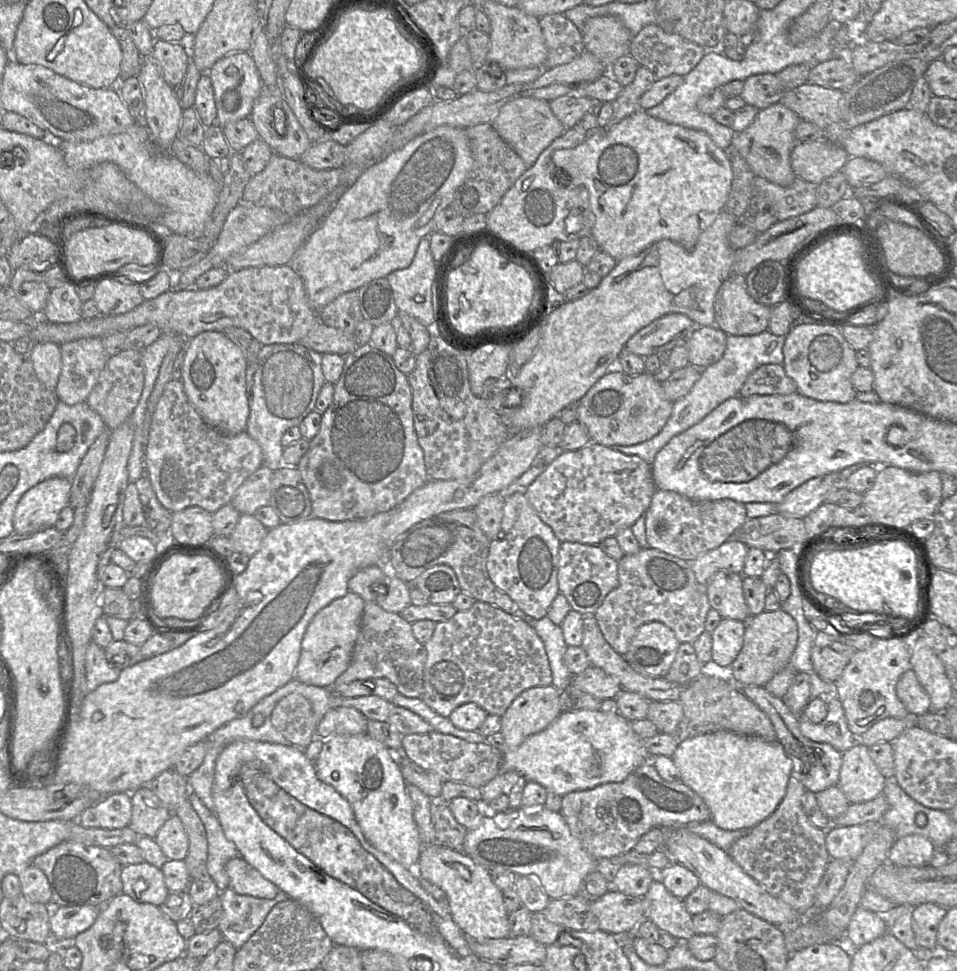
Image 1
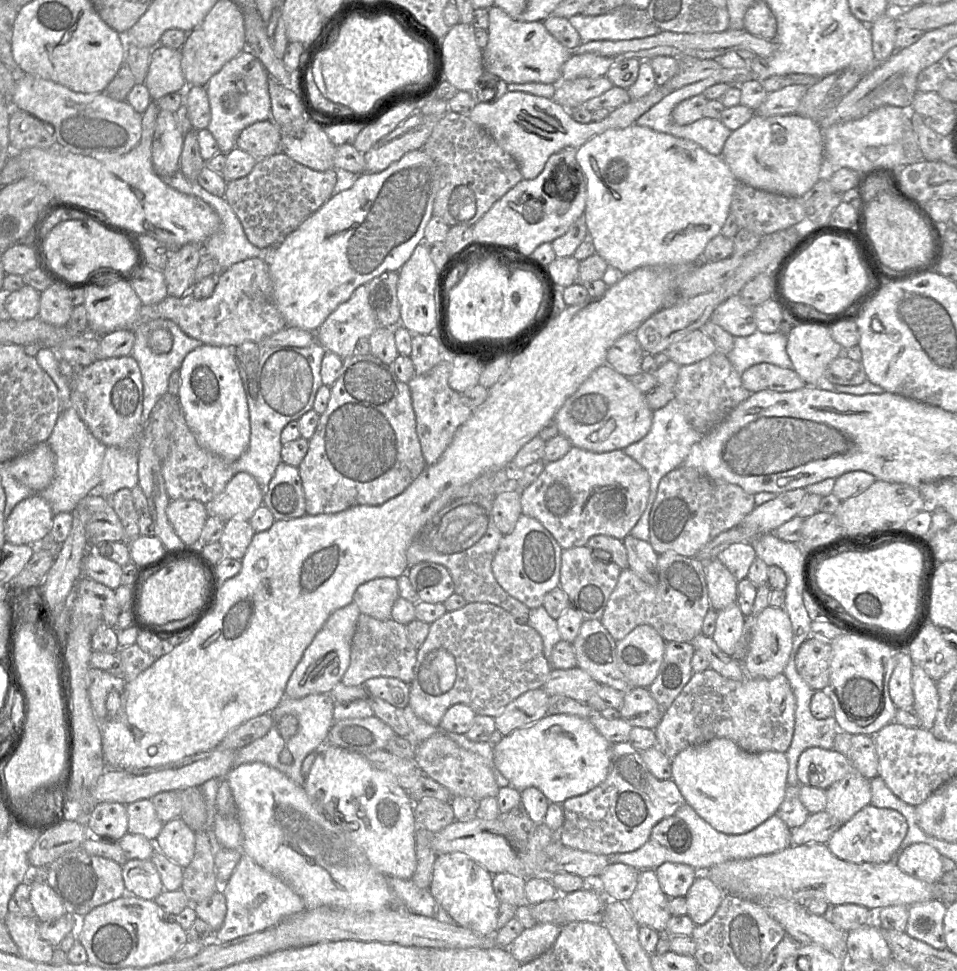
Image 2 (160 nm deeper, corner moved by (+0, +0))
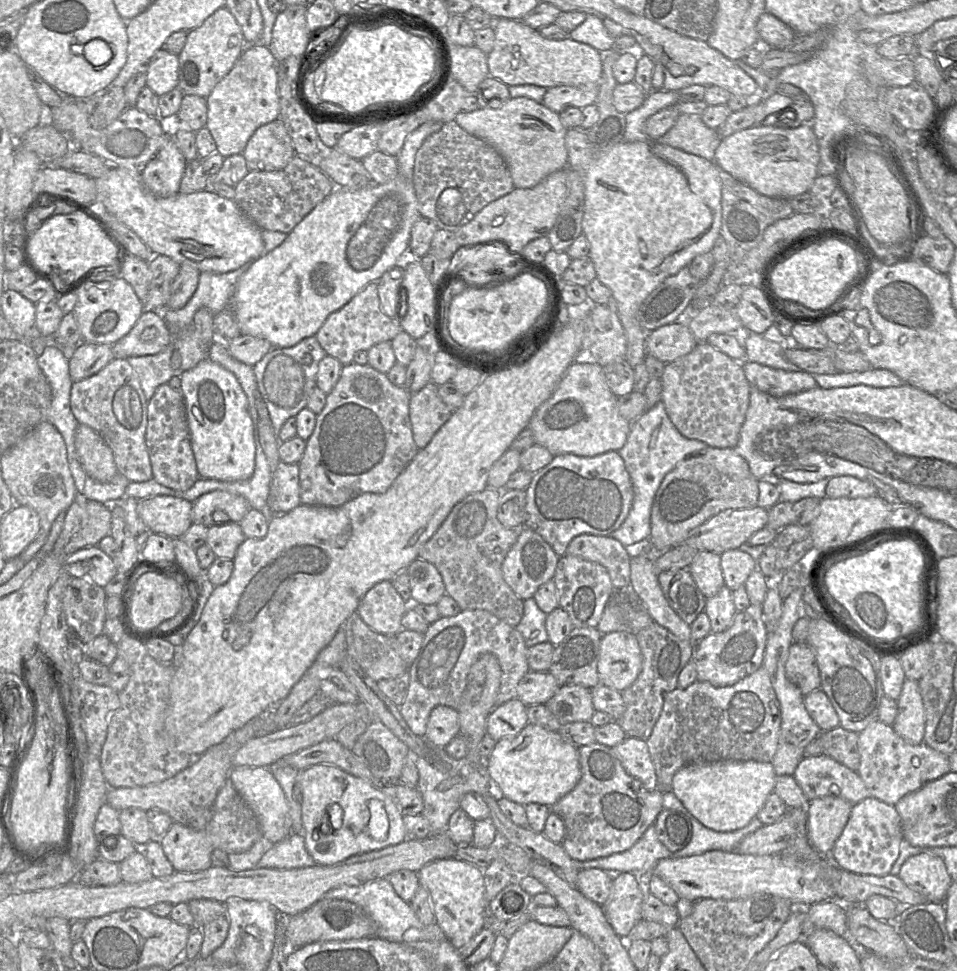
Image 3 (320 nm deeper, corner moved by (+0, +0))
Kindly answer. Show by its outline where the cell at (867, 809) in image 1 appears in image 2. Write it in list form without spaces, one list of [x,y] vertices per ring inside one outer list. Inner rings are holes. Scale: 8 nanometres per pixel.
[[[825,810],[810,813],[801,826],[790,829],[790,843],[792,845],[804,845],[806,843],[826,844],[831,835],[842,825]]]

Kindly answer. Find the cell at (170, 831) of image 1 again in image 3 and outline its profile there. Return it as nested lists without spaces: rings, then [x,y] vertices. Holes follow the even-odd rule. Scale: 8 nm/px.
[[[227,778],[217,794],[212,818],[204,830],[195,830],[179,822],[173,822],[160,838],[160,844],[175,872],[196,872],[212,866],[213,850],[222,849],[229,854],[244,852],[261,837],[256,815]]]

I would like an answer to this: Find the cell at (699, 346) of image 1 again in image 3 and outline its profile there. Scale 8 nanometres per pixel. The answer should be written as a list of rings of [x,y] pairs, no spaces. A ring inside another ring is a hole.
[[[686,317],[647,334],[646,353],[670,363],[690,353],[699,342],[686,323]]]

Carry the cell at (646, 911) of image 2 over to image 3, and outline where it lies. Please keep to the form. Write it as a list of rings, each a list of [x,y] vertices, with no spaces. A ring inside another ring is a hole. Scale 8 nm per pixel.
[[[631,872],[614,874],[609,897],[602,907],[609,923],[621,938],[627,939],[629,932],[642,919],[641,905],[647,875]]]

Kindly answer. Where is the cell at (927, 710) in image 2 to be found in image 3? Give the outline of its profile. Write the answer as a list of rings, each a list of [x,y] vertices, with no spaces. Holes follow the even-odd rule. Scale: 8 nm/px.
[[[905,679],[897,700],[894,731],[910,745],[921,744],[925,733],[925,710],[918,681]]]

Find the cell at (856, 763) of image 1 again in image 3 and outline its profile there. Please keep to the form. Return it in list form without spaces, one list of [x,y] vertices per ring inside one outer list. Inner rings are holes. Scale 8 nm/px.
[[[838,796],[815,798],[807,810],[807,836],[812,846],[822,855],[830,856],[835,842],[843,832],[853,805]]]

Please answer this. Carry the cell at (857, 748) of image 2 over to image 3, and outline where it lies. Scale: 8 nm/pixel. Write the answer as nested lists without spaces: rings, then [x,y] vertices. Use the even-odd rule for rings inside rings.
[[[839,725],[834,729],[822,731],[818,737],[821,739],[823,754],[851,770],[858,770],[860,766],[859,733]]]

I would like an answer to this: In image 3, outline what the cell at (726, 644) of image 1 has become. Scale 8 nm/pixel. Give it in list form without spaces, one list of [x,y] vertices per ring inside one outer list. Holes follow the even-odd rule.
[[[724,585],[712,598],[708,598],[704,612],[710,618],[711,632],[719,633],[729,629],[736,614],[733,591]]]

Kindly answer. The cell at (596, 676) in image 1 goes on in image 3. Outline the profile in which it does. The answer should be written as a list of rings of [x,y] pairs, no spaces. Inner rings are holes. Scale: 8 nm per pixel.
[[[532,671],[520,680],[517,686],[517,698],[526,706],[545,704],[560,688],[549,671]]]

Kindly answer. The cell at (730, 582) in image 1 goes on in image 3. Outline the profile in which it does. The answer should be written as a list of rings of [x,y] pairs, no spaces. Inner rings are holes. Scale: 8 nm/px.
[[[699,551],[689,566],[697,586],[706,598],[712,598],[725,585],[721,567],[721,555],[711,551]]]

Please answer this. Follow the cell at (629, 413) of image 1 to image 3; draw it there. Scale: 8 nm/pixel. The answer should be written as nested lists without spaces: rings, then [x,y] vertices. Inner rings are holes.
[[[572,363],[551,397],[537,409],[528,427],[533,433],[536,444],[544,446],[554,456],[574,454],[593,457],[608,451],[619,451],[627,441],[631,423],[620,415],[617,400],[618,397],[613,394],[606,382],[600,364]]]

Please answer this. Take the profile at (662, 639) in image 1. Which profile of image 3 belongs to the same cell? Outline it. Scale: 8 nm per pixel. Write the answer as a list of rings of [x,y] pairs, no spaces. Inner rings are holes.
[[[635,632],[603,634],[597,666],[601,684],[622,691],[634,683],[641,669],[642,654]]]

